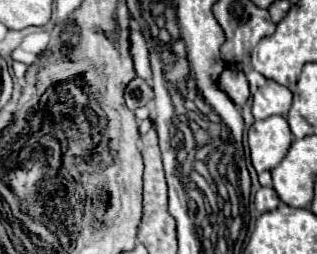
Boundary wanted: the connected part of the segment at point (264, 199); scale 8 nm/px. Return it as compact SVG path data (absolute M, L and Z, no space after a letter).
M260 188L256 192L254 204L256 204L258 212L270 212L270 210L274 210L280 204L280 198L278 198L274 188Z

